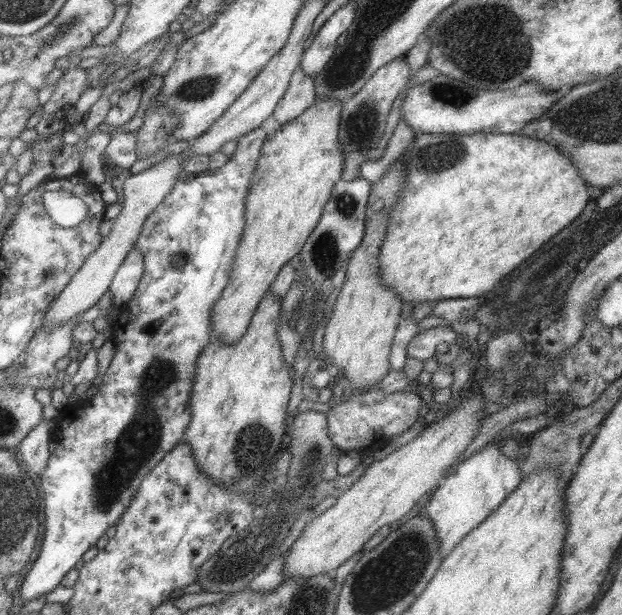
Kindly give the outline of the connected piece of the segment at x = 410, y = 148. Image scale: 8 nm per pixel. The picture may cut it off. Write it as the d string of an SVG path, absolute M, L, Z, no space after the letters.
M476 132L476 134L451 135L422 133L416 134L403 152L401 156L402 162L404 162L404 172L406 172L404 187L398 193L398 199L394 201L394 207L390 209L390 215L386 215L385 234L382 243L380 243L378 255L376 255L378 274L382 278L382 284L386 288L392 288L402 302L413 304L416 302L431 302L434 304L438 300L478 297L485 294L500 282L500 276L504 278L516 266L521 266L520 262L522 260L530 258L534 251L540 249L570 224L577 222L578 215L586 206L589 196L586 189L588 184L582 180L582 176L578 174L578 168L574 168L574 164L568 160L566 154L562 154L560 148L554 148L544 140L536 140L536 138L522 136L522 134Z

